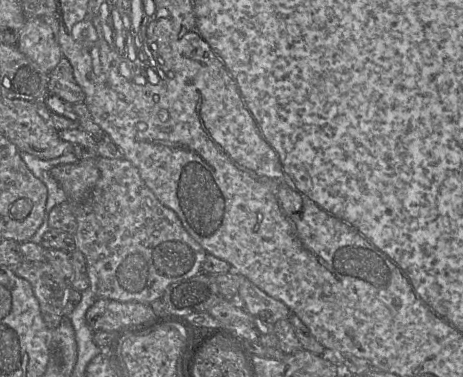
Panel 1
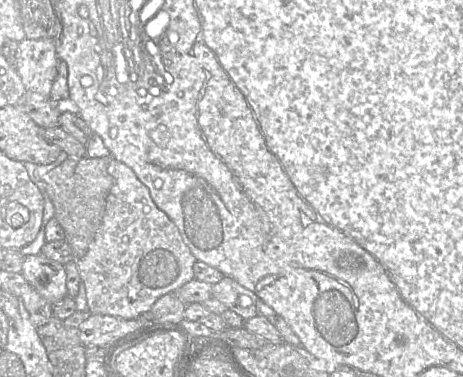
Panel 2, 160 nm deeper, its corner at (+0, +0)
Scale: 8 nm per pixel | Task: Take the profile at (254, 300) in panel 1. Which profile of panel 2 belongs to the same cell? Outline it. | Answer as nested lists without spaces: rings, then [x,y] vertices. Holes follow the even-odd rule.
[[[224,276],[213,285],[212,297],[223,303],[229,310],[236,312],[244,320],[258,315],[256,302],[260,298],[231,277]]]

